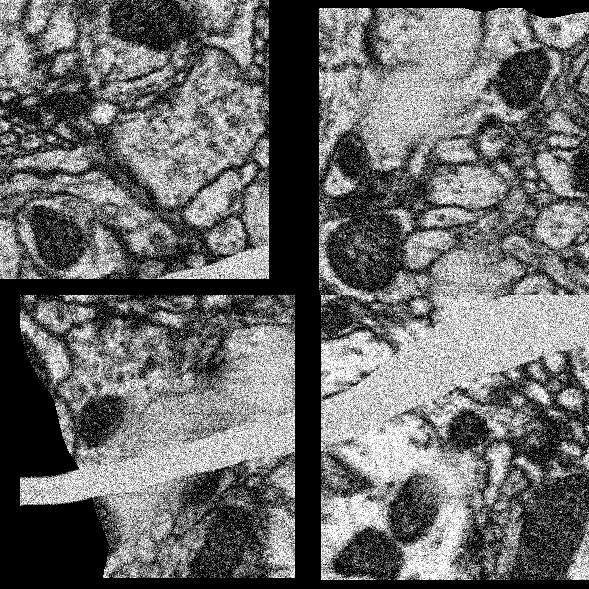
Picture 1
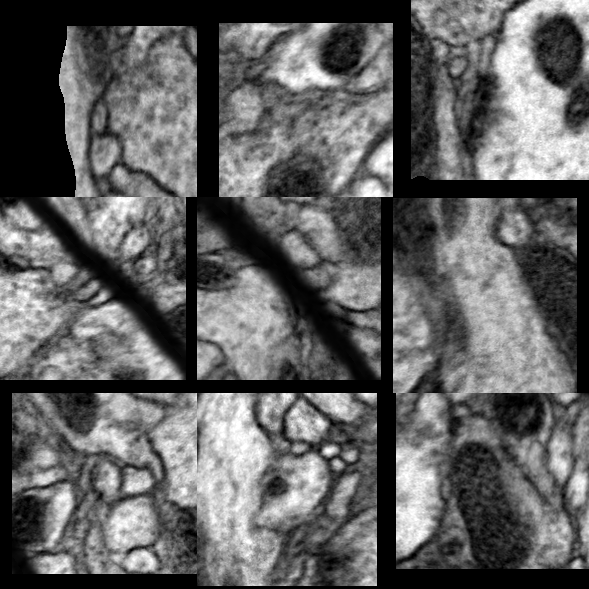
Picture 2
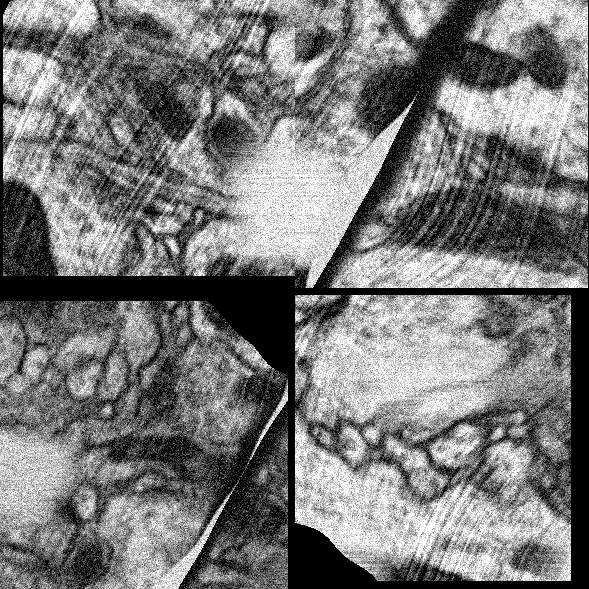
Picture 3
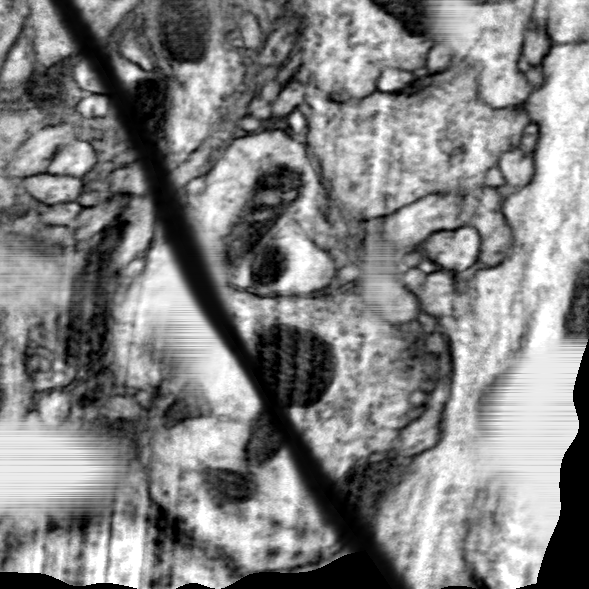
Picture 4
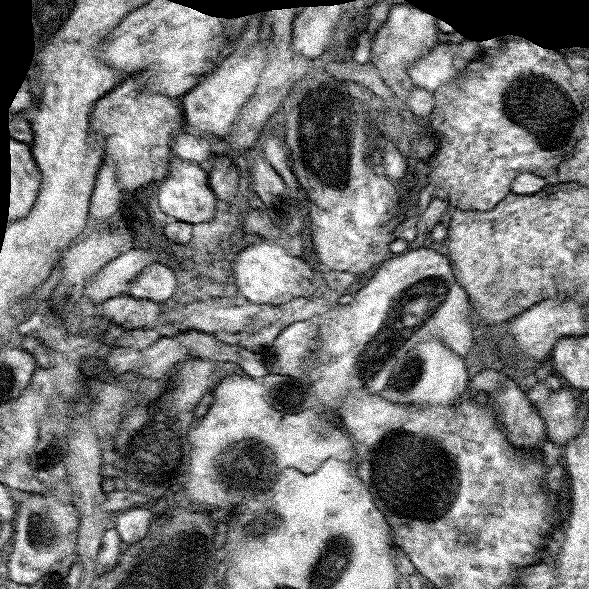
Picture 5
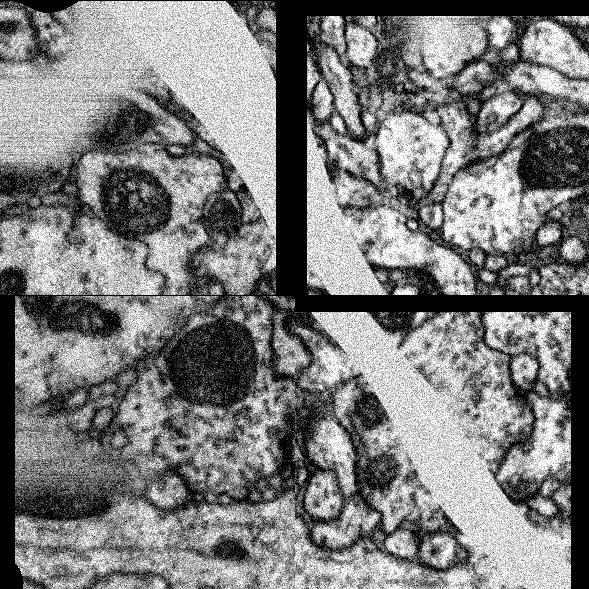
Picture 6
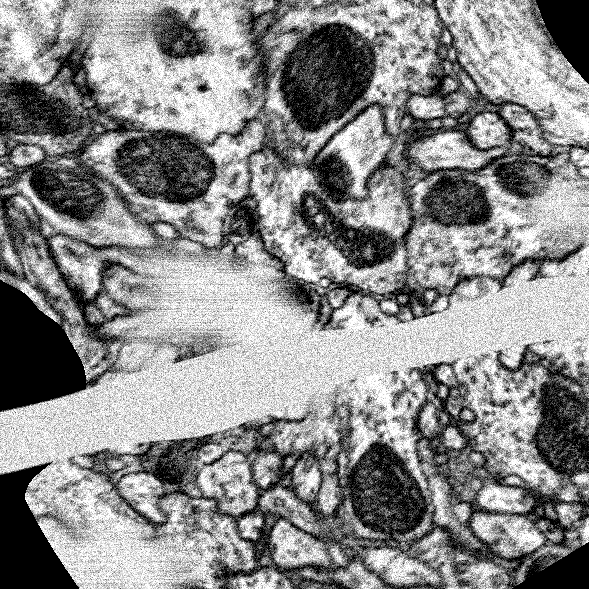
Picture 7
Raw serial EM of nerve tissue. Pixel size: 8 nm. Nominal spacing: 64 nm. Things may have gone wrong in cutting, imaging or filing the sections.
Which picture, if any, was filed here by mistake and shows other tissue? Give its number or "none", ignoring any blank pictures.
none

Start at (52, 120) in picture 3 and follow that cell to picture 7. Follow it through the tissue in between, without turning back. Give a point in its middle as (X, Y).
(498, 497)

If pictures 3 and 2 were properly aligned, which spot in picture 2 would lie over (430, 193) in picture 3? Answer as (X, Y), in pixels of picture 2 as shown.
(423, 28)

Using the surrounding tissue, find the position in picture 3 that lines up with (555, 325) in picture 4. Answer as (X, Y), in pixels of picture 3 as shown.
(462, 570)

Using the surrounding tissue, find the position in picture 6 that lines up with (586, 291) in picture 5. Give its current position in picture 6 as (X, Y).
(377, 496)

